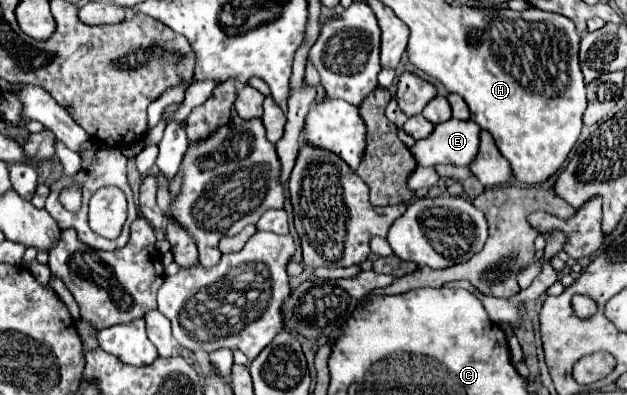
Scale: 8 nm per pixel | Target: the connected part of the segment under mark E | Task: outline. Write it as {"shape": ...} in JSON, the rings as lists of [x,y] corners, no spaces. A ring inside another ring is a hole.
{"shape":[[[448,119],[432,131],[430,137],[418,141],[410,151],[418,165],[460,165],[468,167],[478,155],[480,127],[470,121]]]}

